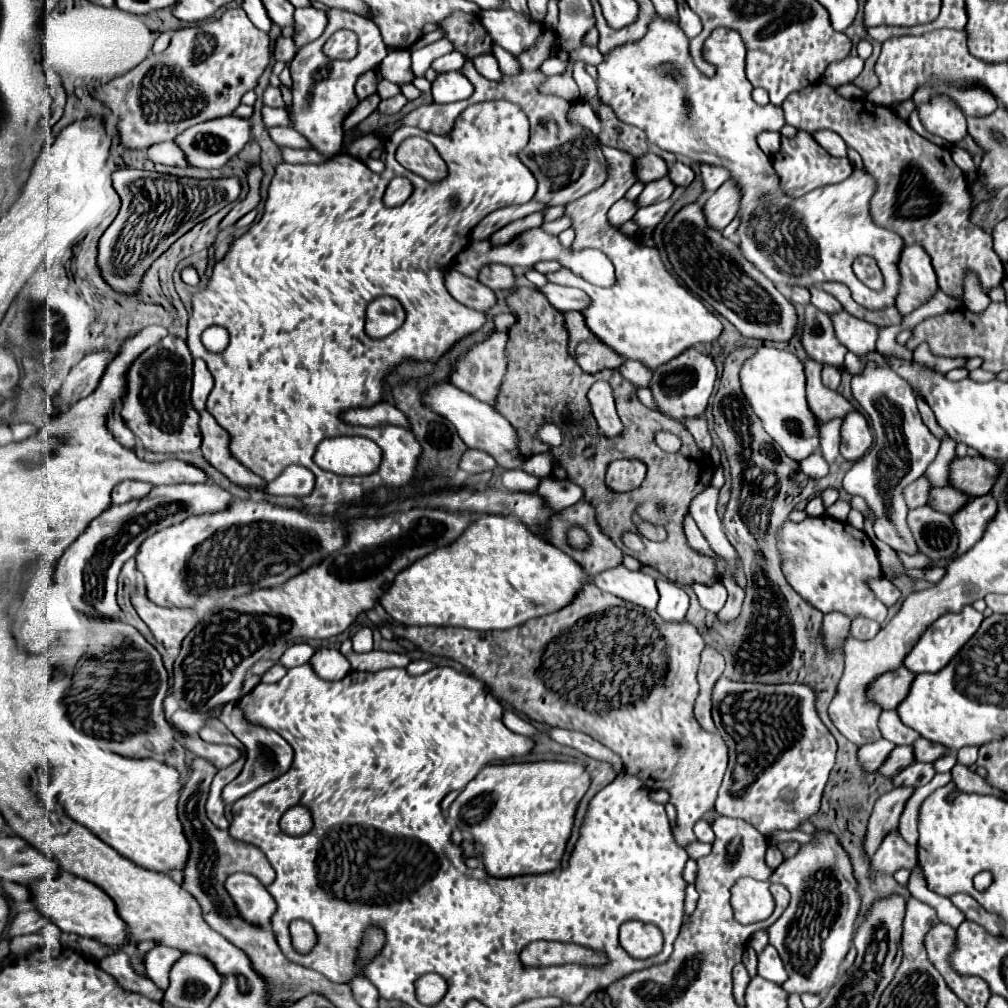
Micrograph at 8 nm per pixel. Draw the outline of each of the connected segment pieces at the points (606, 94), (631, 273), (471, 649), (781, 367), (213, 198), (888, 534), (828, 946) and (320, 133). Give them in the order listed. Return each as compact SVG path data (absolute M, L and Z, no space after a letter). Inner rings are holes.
M659 16L649 26L649 32L645 38L623 44L621 48L615 48L615 52L609 52L605 56L603 64L599 64L599 98L603 104L609 104L619 120L623 120L629 126L641 128L647 134L649 144L659 146L661 150L689 156L697 162L709 162L709 164L721 164L731 172L731 178L741 184L743 200L741 200L741 220L743 226L739 226L737 234L741 236L741 250L769 280L785 282L785 284L799 284L799 286L811 286L819 282L843 282L851 288L855 294L855 302L865 306L867 310L883 310L889 306L895 306L895 298L899 294L901 274L899 274L899 258L905 248L905 242L899 234L885 230L877 226L869 212L869 202L877 190L875 180L865 170L855 170L845 182L831 184L817 188L801 198L789 198L779 188L779 178L773 172L771 160L763 154L763 150L757 146L757 136L765 130L779 132L785 126L783 110L779 106L767 104L759 106L751 100L753 86L749 80L745 80L745 46L741 40L741 34L737 30L717 28L713 30L713 36L709 36L703 44L703 58L717 66L715 76L705 78L697 74L697 68L693 66L693 60L687 52L689 38L679 28L679 22L665 22ZM867 254L873 256L883 272L885 288L881 292L869 290L853 272L853 262L857 256Z
M603 146L601 150L605 154L605 162L609 164L609 180L601 188L597 188L597 192L591 192L589 196L567 204L565 212L577 232L571 248L597 248L605 252L615 264L617 284L611 288L599 288L575 276L567 268L549 274L547 280L561 286L577 286L585 290L591 298L591 306L583 312L583 316L591 332L623 358L641 360L647 368L655 370L695 344L717 340L723 332L723 324L715 314L705 308L703 301L685 286L685 282L667 268L657 248L643 246L639 240L627 238L619 228L609 224L607 210L611 208L611 204L623 198L625 192L637 182L637 158L611 146Z
M585 586L583 592L579 592L577 598L569 606L565 606L565 608L549 614L549 616L541 616L537 620L529 620L525 624L525 638L519 634L519 630L521 628L511 628L511 630L505 630L505 632L469 632L469 628L421 628L421 626L401 626L401 624L395 628L397 636L411 640L423 654L447 656L447 658L463 664L475 678L479 678L481 682L485 682L491 688L491 694L499 702L505 702L509 706L515 704L513 708L517 712L523 712L533 722L547 724L551 728L567 728L567 730L585 732L591 738L595 738L597 742L601 742L603 746L607 746L609 750L613 750L615 754L619 754L627 774L645 780L647 788L667 790L671 794L671 802L677 808L677 826L673 828L675 830L675 840L681 846L687 846L689 842L693 842L695 840L693 824L697 820L701 820L705 812L713 810L713 800L717 798L717 790L721 786L721 780L723 780L723 774L725 774L725 768L727 768L727 748L725 748L725 742L721 740L721 736L717 736L717 732L715 734L713 732L705 732L701 728L701 724L693 716L693 700L697 698L697 666L699 666L699 656L701 656L701 652L705 648L705 642L703 642L701 634L697 632L697 628L693 624L685 622L685 620L679 622L679 624L665 622L653 610L645 610L641 606L635 606L635 604L629 604L625 600L619 600L617 596L601 592L595 586ZM619 664L621 666L631 666L633 670L639 670L641 676L639 678L619 678Z
M767 346L759 348L741 370L741 386L749 404L761 418L765 432L783 448L789 458L801 462L819 450L817 418L809 410L805 398L803 362L795 354Z
M117 170L113 188L121 198L121 208L97 242L97 268L115 292L135 294L143 274L177 238L239 198L241 180L237 176L197 180L149 170Z
M867 362L863 372L853 376L851 390L853 398L861 404L861 408L869 414L873 422L875 444L845 474L843 488L851 496L865 498L867 506L873 508L875 534L881 542L889 544L897 552L917 554L919 552L917 544L907 526L909 506L905 504L903 490L925 474L927 466L935 460L941 442L933 438L929 428L925 428L925 424L921 422L915 394L909 388L909 384L901 376L897 376L891 368Z
M819 830L811 844L799 848L793 858L783 860L783 864L773 872L771 882L781 882L791 892L791 902L781 918L767 928L769 944L773 944L789 972L789 980L781 984L787 994L823 994L829 990L837 978L839 966L849 952L851 938L853 938L853 924L861 906L857 894L857 882L853 880L853 868L849 862L847 852L837 844L835 836Z
M331 8L327 10L327 28L325 32L319 36L319 40L307 44L305 48L301 48L301 52L297 52L297 56L291 60L291 80L293 80L293 102L291 106L287 106L287 114L289 114L289 122L291 126L303 134L309 144L323 154L325 158L331 158L333 154L341 152L341 122L345 120L345 116L357 106L357 96L355 96L355 82L361 74L365 74L367 70L379 68L381 60L381 68L383 68L383 78L387 78L389 82L395 84L403 84L403 82L411 82L413 80L413 72L411 72L411 60L409 60L409 52L389 52L381 40L381 34L377 32L377 26L353 12L347 10L337 10ZM341 28L349 28L359 36L359 54L351 60L333 60L327 58L323 54L323 44L327 42L327 38L341 30Z

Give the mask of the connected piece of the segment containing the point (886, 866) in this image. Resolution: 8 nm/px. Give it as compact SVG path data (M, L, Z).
M893 830L891 836L883 840L883 844L872 856L869 873L893 876L901 868L913 870L915 860L917 860L917 850L913 846L907 846L905 840L897 836L897 830Z

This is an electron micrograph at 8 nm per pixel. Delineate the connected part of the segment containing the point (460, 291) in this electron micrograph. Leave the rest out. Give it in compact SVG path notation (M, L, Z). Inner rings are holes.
M455 268L445 274L445 286L455 300L481 312L487 312L497 302L497 296L489 286L481 284L477 278L469 278L457 272Z

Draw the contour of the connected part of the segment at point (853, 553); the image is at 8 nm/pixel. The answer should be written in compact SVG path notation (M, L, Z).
M819 516L819 518L805 518L803 522L791 522L787 520L779 532L779 548L783 554L783 574L787 582L817 610L821 612L841 612L845 616L853 618L869 618L875 622L883 622L887 616L885 604L869 592L869 586L865 584L867 578L879 576L881 568L877 564L875 548L869 540L869 536L863 530L853 528L849 522L839 522L831 516Z

